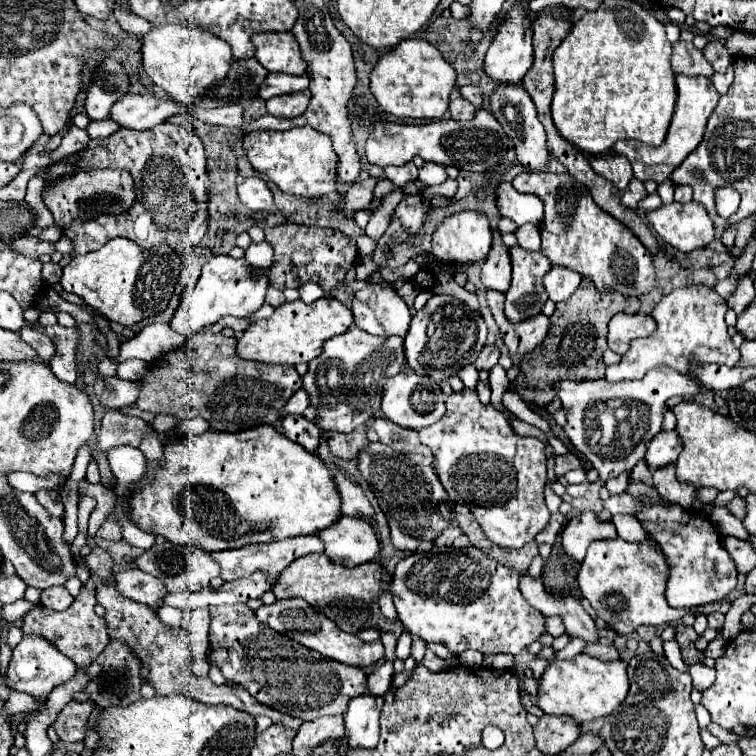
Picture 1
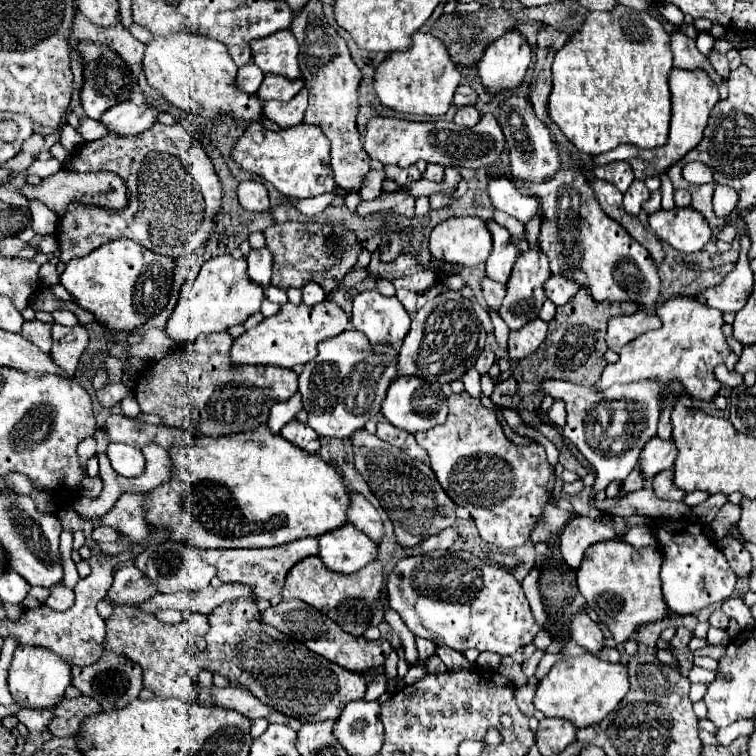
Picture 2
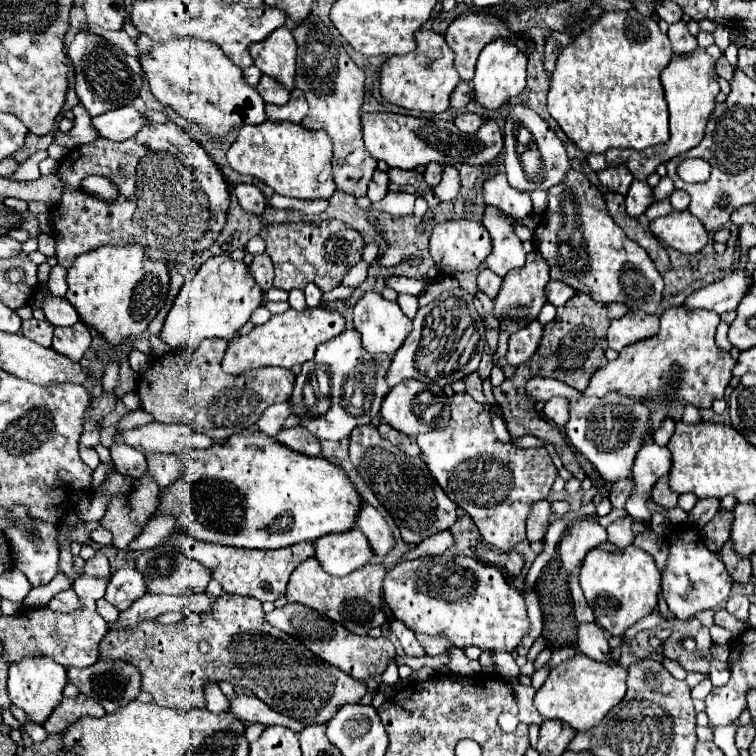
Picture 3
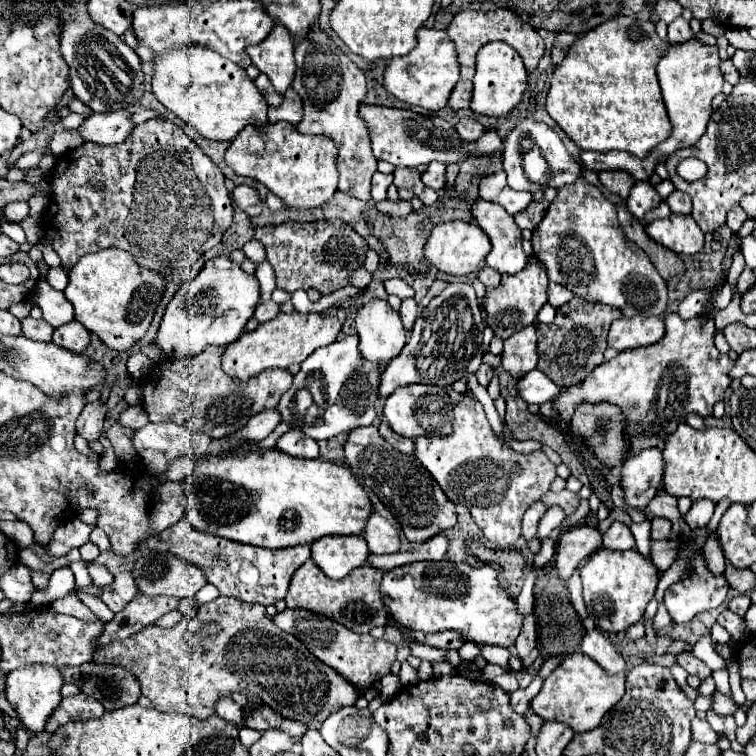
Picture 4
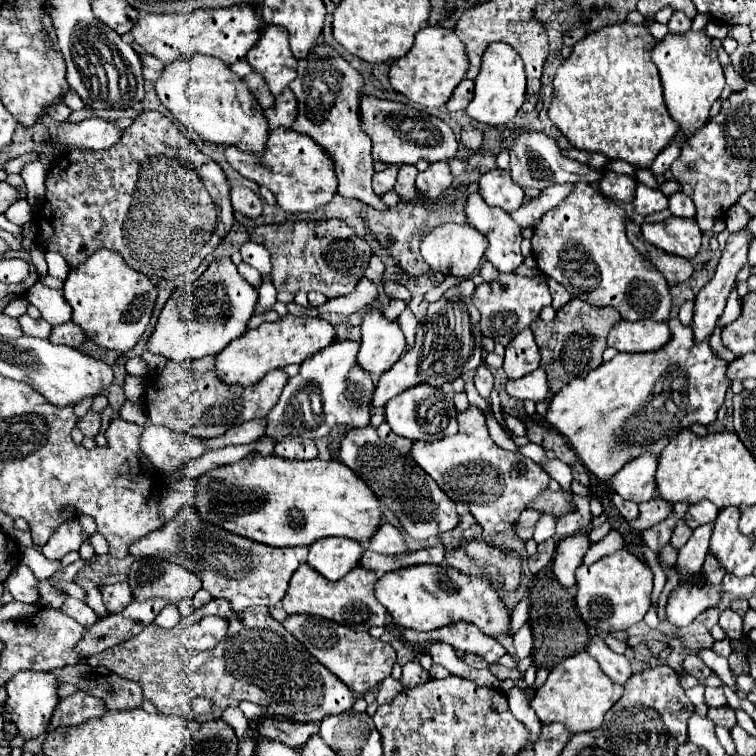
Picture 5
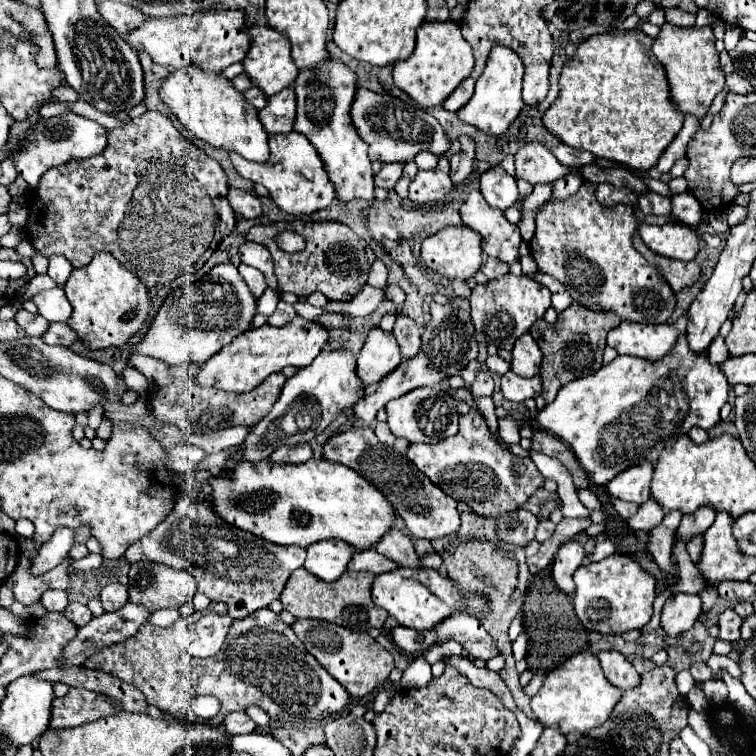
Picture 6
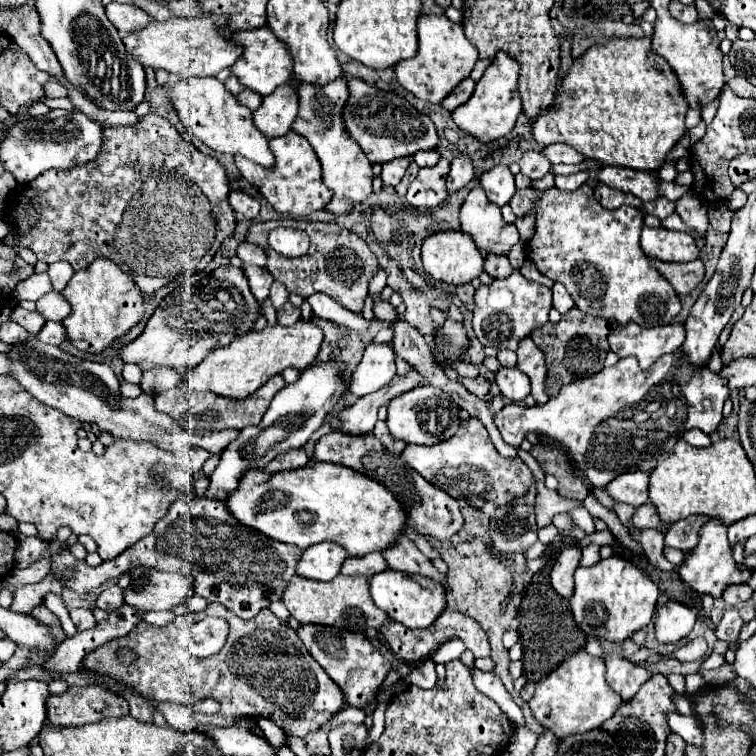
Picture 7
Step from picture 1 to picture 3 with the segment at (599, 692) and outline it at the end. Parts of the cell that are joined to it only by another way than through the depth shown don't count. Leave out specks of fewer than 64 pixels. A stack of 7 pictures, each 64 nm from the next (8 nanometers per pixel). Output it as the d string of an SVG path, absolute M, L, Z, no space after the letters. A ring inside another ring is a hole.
M586 654L558 664L550 670L550 676L534 696L534 706L544 718L556 718L568 722L574 730L594 728L626 694L626 670L620 664L602 664L590 660Z

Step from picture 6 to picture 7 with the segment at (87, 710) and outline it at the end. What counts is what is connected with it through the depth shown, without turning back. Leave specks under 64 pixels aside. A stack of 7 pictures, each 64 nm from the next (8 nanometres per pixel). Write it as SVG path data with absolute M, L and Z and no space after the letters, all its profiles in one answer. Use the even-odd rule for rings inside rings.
M70 686L64 694L50 696L46 710L48 724L52 726L84 726L106 716L124 716L128 714L128 704L102 686Z

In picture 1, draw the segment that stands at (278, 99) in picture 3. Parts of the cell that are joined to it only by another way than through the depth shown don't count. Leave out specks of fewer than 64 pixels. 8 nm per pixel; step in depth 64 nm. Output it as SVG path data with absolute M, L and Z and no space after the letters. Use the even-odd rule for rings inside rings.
M270 74L266 78L266 82L260 88L260 96L264 100L274 98L274 96L282 96L282 94L290 94L290 92L298 92L298 90L306 90L310 84L310 80L306 80L306 74L302 76L290 76L290 74Z

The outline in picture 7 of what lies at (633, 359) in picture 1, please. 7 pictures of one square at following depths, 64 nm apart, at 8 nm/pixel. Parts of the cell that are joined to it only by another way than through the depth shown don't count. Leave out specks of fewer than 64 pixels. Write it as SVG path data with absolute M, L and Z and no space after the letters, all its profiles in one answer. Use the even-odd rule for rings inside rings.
M678 350L674 352L674 356L658 358L658 362L648 370L642 370L638 366L638 360L634 360L632 356L620 358L618 364L604 368L590 378L564 384L558 396L550 398L546 404L536 404L534 408L506 404L504 410L494 416L494 422L504 442L516 448L524 440L526 432L542 434L558 442L570 454L572 462L588 478L588 482L600 488L612 482L618 474L630 470L652 470L658 456L670 450L676 440L682 438L682 434L690 428L700 428L706 434L714 432L722 420L722 406L728 396L730 390L726 388L726 378L710 372L708 368L690 368L690 364L686 364L686 358L682 356L682 350Z

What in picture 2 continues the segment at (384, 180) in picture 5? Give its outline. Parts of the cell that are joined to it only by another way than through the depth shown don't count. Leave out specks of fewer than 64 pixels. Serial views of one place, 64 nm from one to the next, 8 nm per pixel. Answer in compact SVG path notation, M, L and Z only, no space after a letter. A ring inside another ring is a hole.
M372 170L366 180L362 182L362 188L358 190L358 196L362 200L374 200L380 196L380 186L382 186L382 180L384 180L384 170Z

